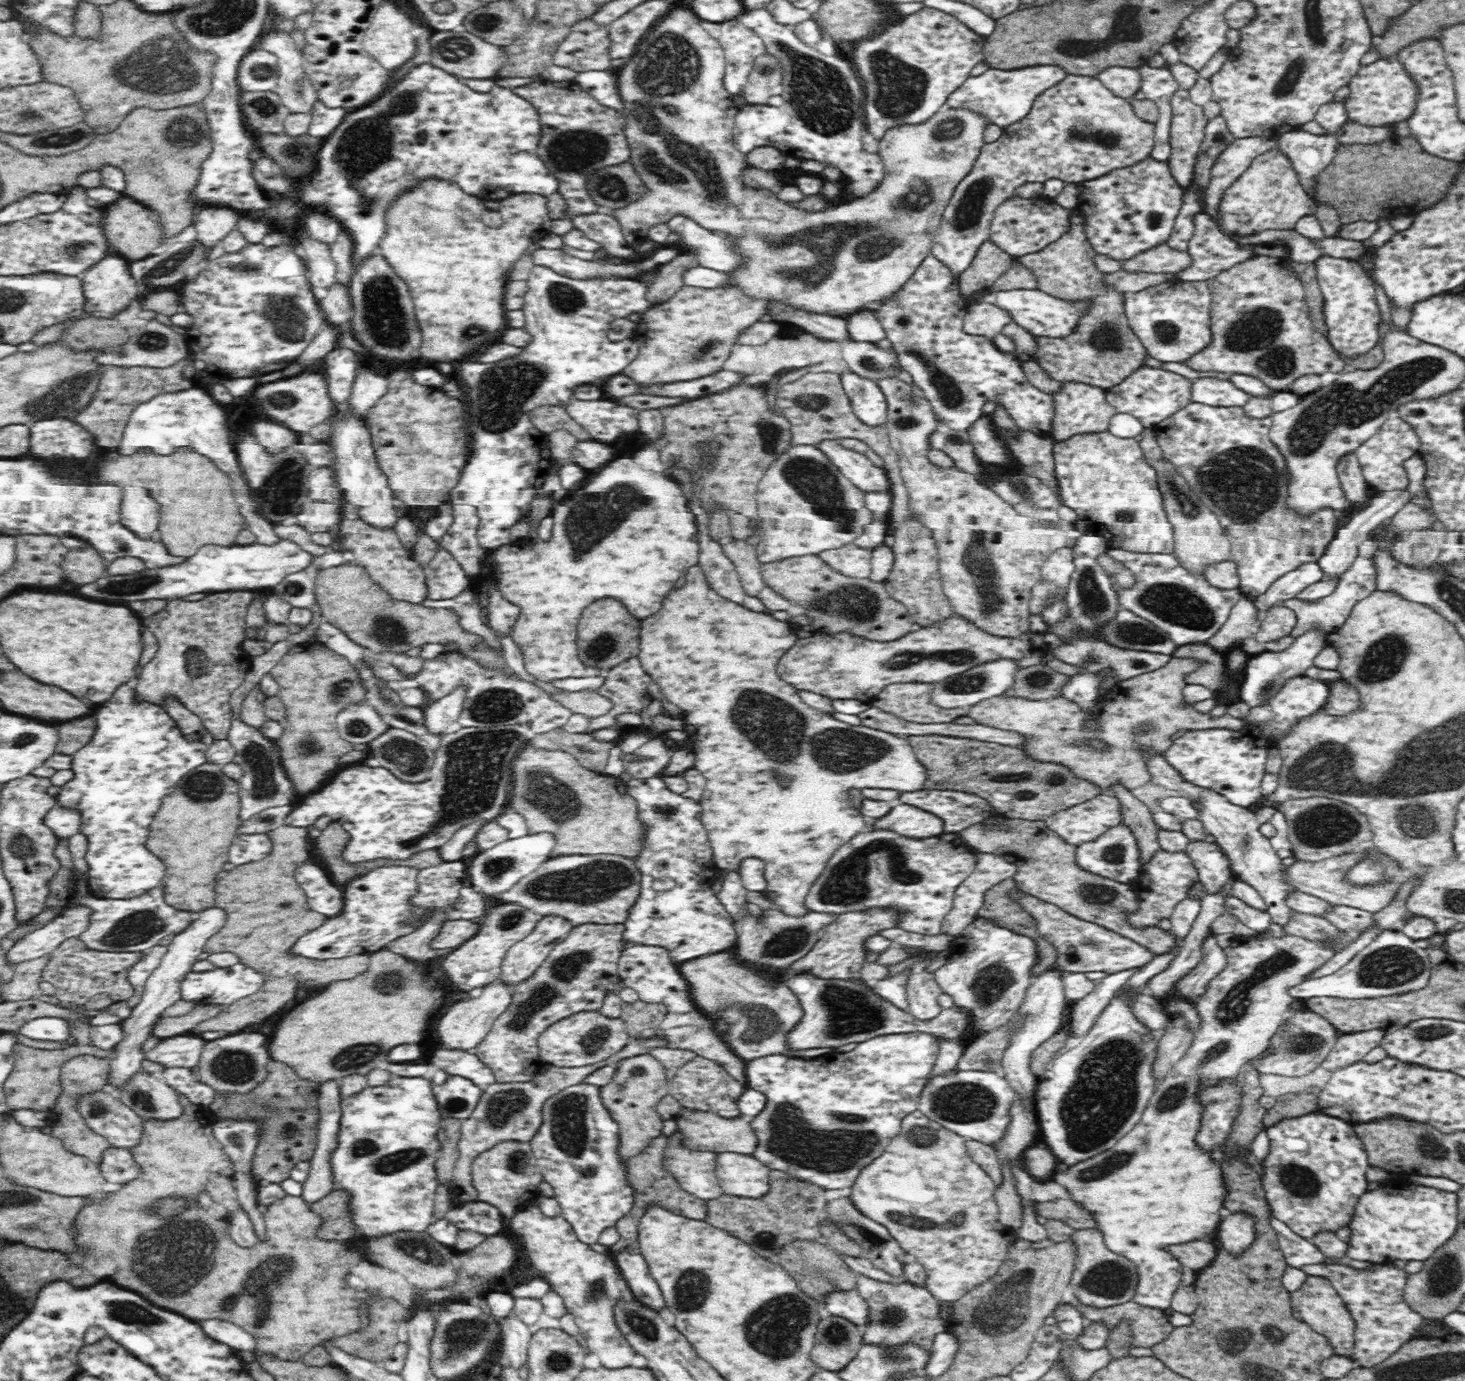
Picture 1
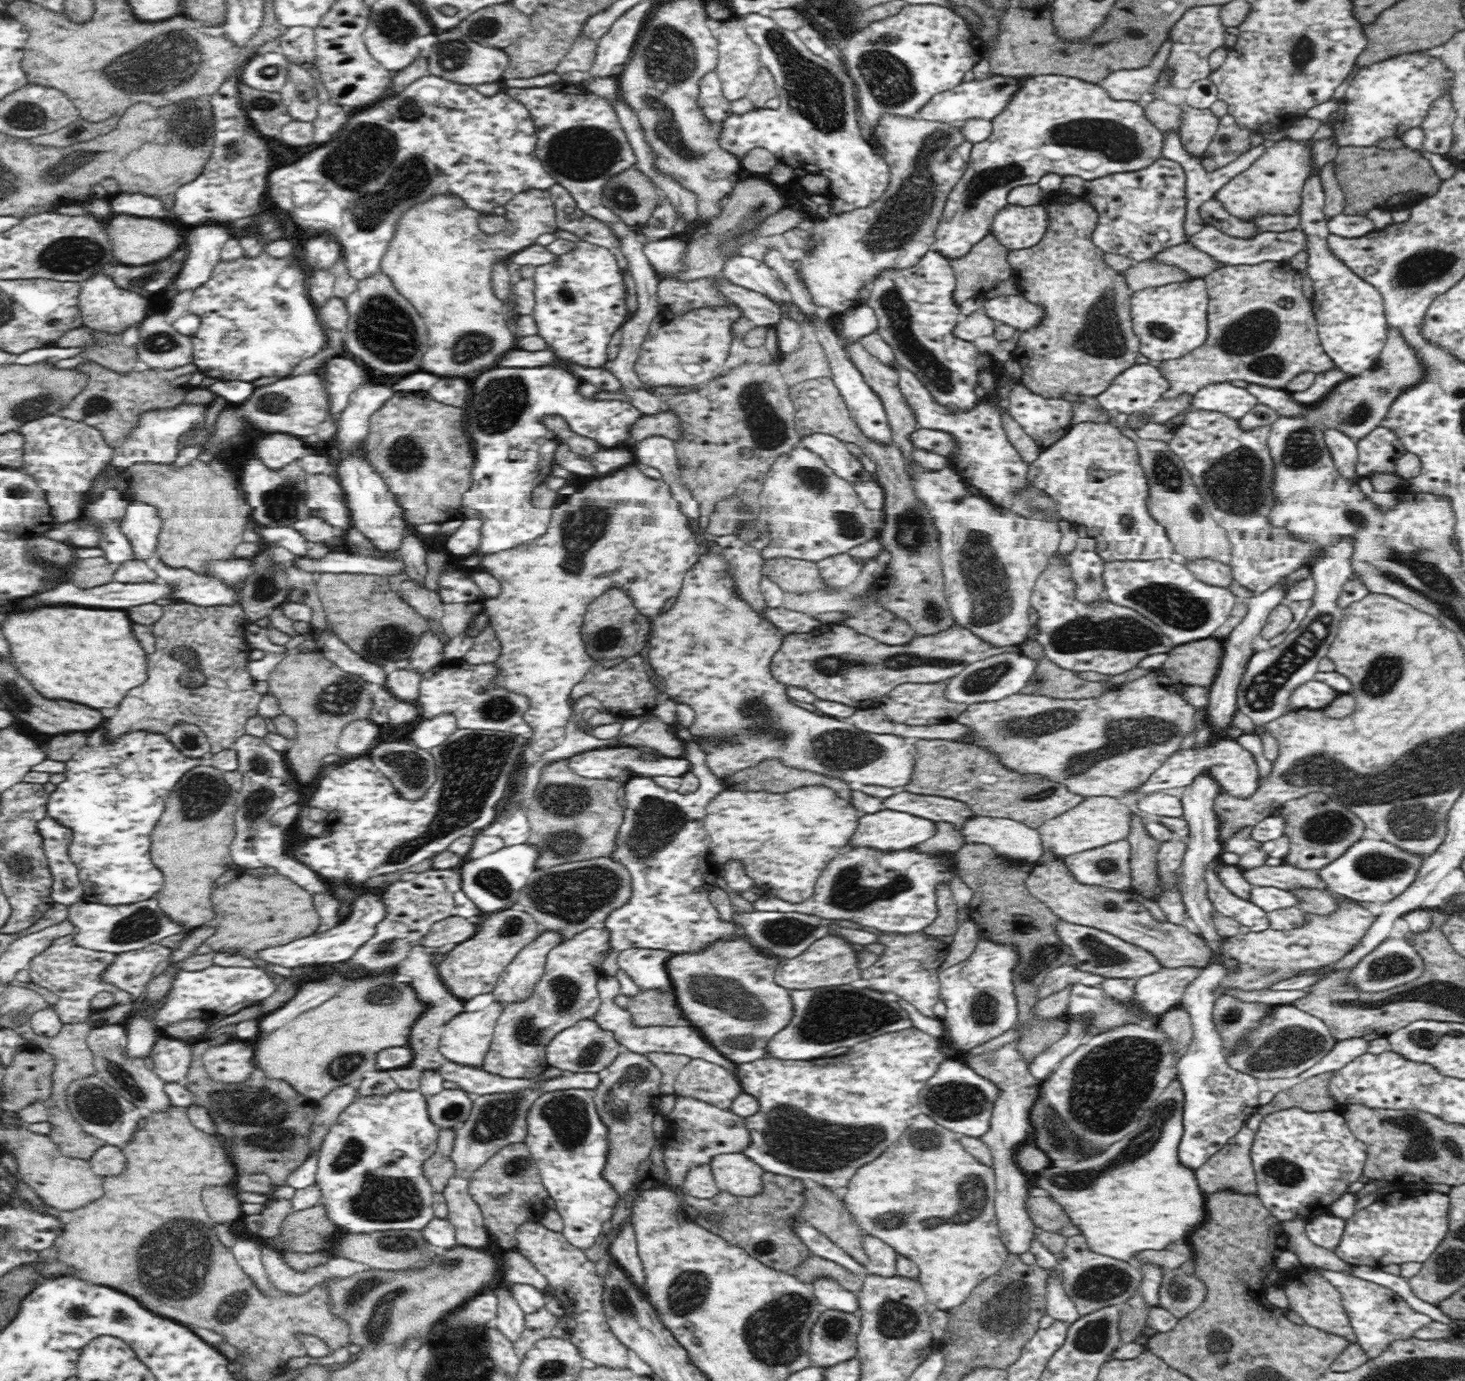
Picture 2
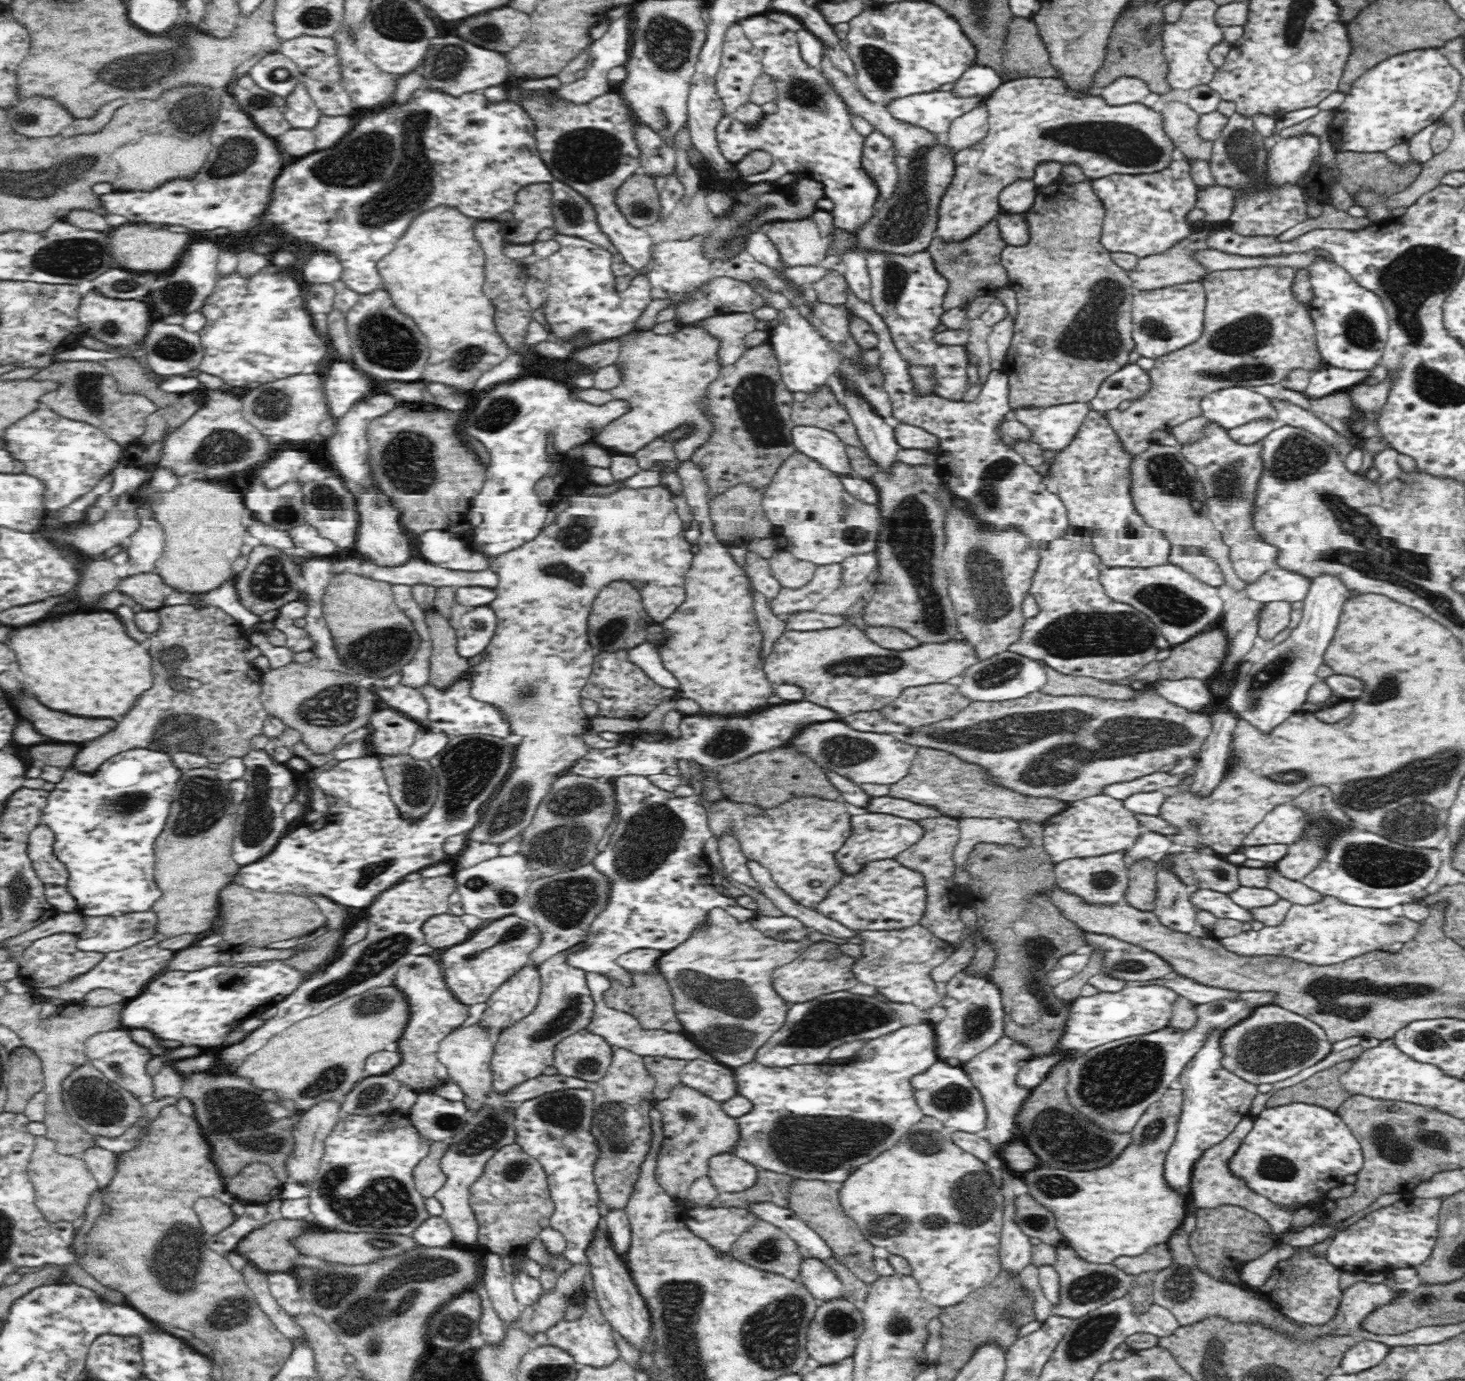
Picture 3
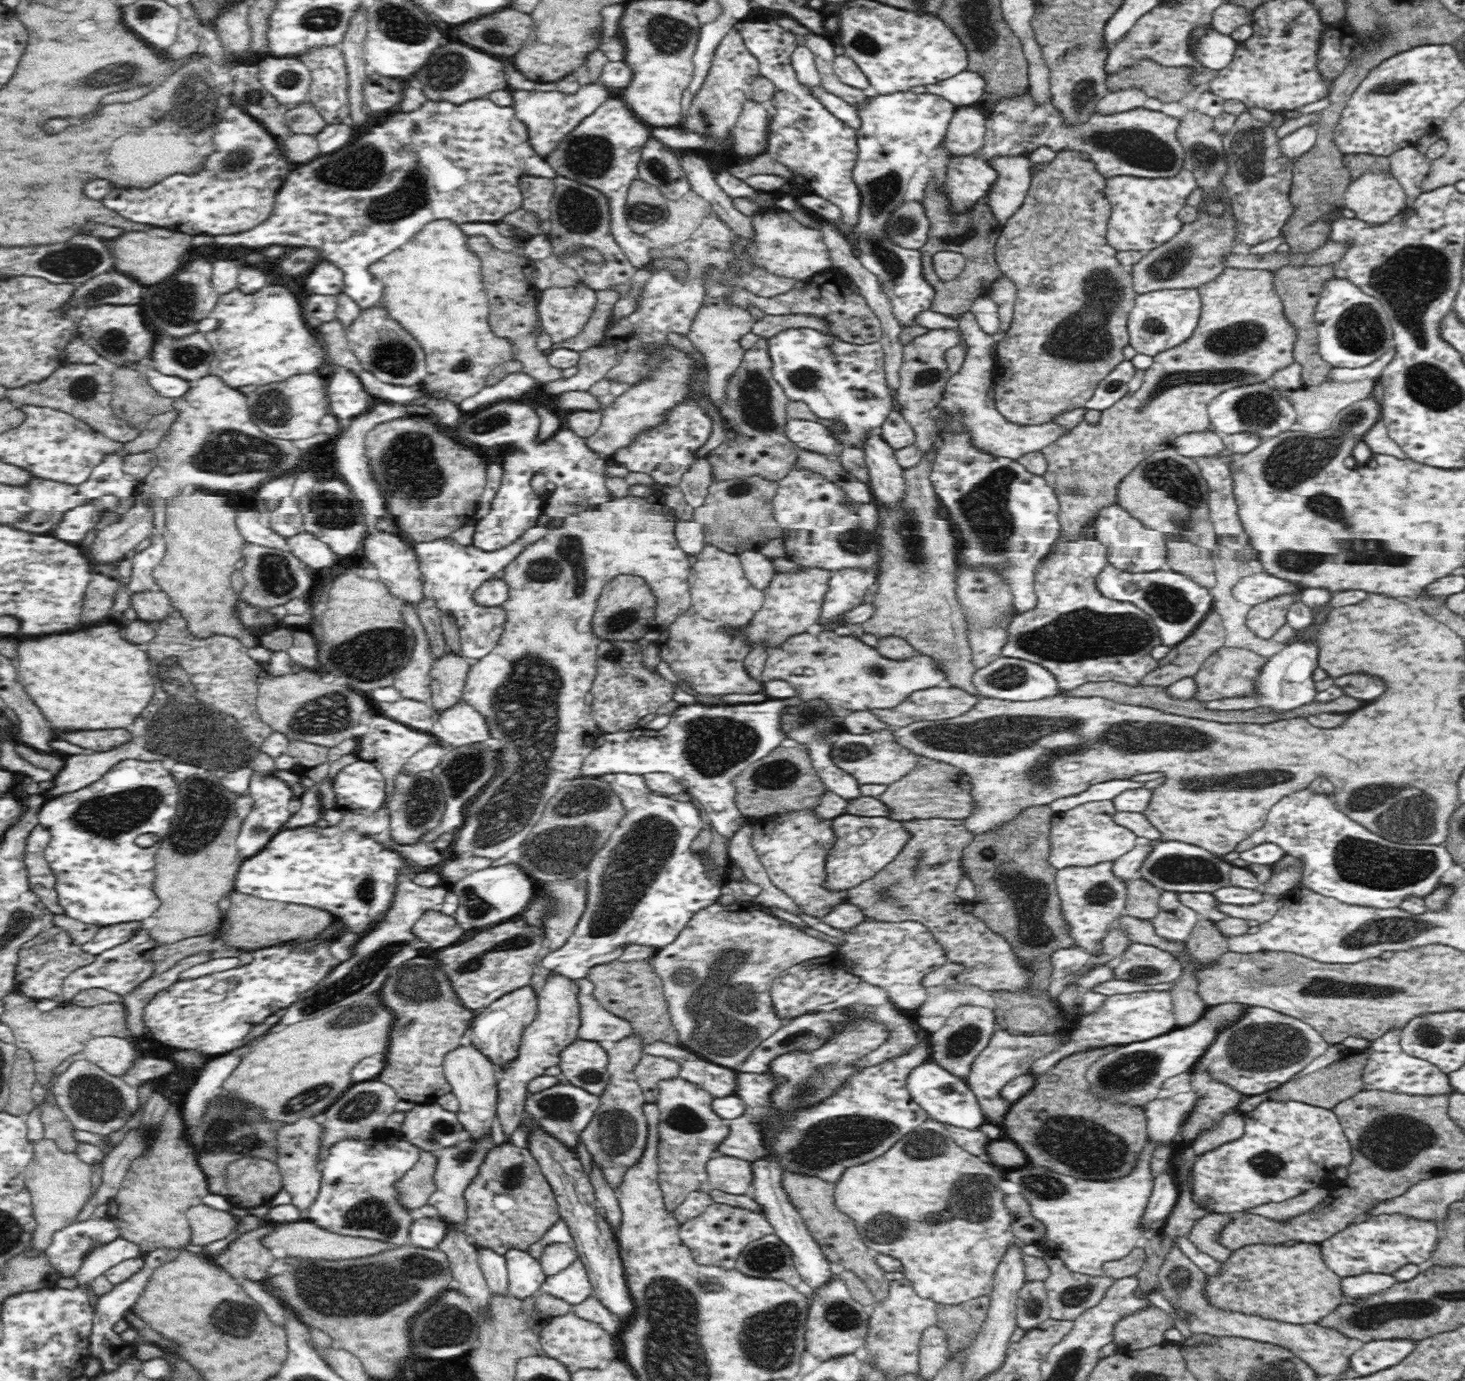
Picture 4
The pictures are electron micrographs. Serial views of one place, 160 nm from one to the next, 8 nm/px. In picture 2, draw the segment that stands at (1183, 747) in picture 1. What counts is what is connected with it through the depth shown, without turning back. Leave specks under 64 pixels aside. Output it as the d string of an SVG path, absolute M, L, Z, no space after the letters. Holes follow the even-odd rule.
M1314 681L1299 685L1288 700L1286 712L1297 711L1300 709L1322 710L1339 694L1325 683ZM1212 735L1209 741L1199 748L1179 749L1160 765L1150 778L1138 788L1142 792L1156 793L1167 788L1188 786L1197 776L1210 775L1221 792L1236 798L1248 798L1259 787L1259 770L1254 755L1248 753L1235 739L1222 735Z

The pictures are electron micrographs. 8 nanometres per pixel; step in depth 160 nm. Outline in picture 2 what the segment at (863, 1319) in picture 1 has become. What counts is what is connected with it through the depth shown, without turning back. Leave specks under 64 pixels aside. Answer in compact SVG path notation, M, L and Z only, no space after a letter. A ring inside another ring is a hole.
M816 1278L812 1285L817 1301L824 1304L828 1310L855 1314L859 1309L858 1297L840 1286L836 1281L828 1278Z

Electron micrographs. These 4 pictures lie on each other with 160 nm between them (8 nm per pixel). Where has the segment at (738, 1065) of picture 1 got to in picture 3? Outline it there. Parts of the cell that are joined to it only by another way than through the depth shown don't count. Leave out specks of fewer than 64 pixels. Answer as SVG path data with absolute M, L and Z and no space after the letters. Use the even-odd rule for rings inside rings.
M590 972L586 973L586 980L595 1002L593 1010L594 1016L587 1026L587 1029L594 1034L603 1036L606 1042L611 1044L612 1047L631 1050L634 1054L638 1054L642 1057L657 1056L678 1058L685 1061L704 1059L714 1063L718 1062L716 1057L712 1056L705 1049L702 1050L702 1048L696 1045L684 1032L668 1032L665 1029L646 1030L641 1027L639 1020L635 1016L610 1008L604 1000L604 993L611 987L611 979L608 976Z

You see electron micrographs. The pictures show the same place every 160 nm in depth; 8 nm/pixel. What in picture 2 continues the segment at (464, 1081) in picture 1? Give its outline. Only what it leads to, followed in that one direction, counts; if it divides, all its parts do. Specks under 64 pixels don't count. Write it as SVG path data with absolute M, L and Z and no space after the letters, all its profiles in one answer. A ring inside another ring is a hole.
M443 1089L436 1096L427 1097L430 1121L438 1128L458 1129L470 1117L473 1102L462 1089Z

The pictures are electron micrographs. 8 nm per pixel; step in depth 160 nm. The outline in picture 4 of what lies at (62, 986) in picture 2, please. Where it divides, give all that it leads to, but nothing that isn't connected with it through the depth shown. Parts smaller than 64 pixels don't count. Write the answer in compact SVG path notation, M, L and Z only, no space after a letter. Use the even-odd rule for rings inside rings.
M52 926L21 946L15 974L16 990L33 999L51 998L63 1002L63 980L68 974L80 967L88 966L95 959L95 955L88 954L81 949L81 945L74 944L72 937L65 930Z

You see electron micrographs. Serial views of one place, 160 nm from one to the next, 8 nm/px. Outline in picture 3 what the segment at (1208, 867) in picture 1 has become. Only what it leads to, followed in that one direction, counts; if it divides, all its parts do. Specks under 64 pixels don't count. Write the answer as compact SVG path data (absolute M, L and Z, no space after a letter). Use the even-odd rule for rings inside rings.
M1198 889L1191 892L1190 900L1195 908L1209 910L1216 918L1230 918L1240 922L1250 922L1252 930L1260 930L1265 924L1256 920L1253 911L1238 906L1229 894L1210 889Z

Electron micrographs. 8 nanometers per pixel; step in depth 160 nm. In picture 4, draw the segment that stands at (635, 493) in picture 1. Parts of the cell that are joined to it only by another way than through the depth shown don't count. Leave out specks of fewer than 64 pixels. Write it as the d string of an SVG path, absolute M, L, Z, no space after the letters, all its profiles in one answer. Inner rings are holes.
M630 494L614 498L614 506L580 510L574 516L566 516L562 522L562 526L526 546L518 558L503 569L502 581L510 588L508 598L500 606L506 614L505 629L495 650L470 667L465 681L462 698L482 714L492 738L504 740L504 746L500 748L500 774L488 782L480 796L476 796L476 802L468 806L466 824L456 831L458 836L453 844L456 854L470 850L474 856L504 859L505 854L527 840L528 832L544 814L545 806L560 792L558 788L562 788L566 780L573 781L581 776L582 764L596 746L578 742L597 740L592 736L600 736L588 732L597 724L584 698L597 676L597 650L602 641L594 635L593 615L606 583L621 574L643 578L658 601L655 622L661 628L672 625L691 606L688 578L692 558L680 548L675 535L676 512L669 508L667 501L666 504L648 503L646 497Z

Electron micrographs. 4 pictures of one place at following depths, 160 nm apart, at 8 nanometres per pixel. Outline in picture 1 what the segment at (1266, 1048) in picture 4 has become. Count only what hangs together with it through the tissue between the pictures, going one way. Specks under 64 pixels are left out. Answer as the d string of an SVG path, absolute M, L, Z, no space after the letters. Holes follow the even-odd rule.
M1304 1010L1287 1015L1286 1022L1271 1038L1270 1048L1250 1062L1259 1073L1280 1074L1280 1076L1304 1076L1324 1062L1336 1044L1340 1032L1321 1014Z

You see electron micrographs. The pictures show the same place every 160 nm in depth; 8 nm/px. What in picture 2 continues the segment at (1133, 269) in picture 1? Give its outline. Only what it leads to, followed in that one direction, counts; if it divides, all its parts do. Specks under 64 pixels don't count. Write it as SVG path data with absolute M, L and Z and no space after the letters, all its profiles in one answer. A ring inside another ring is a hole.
M1190 242L1164 249L1161 253L1154 254L1148 262L1169 264L1188 272L1194 279L1203 279L1217 268L1215 258L1196 249Z

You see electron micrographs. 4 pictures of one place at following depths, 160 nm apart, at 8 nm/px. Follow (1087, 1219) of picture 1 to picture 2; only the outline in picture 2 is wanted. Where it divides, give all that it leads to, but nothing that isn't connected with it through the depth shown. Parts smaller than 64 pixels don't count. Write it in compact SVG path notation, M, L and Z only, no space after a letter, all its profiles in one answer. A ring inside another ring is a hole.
M1030 1196L1026 1203L1026 1211L1036 1227L1062 1234L1066 1238L1082 1234L1080 1228L1074 1225L1066 1211L1052 1197Z

